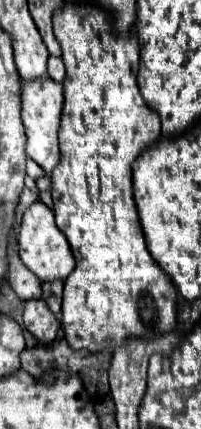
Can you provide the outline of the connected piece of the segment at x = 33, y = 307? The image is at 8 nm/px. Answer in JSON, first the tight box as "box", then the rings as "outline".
{"box":[24,300,60,342],"outline":[[[26,300],[24,304],[24,326],[38,342],[54,342],[60,328],[58,318],[50,312],[44,300]]]}

